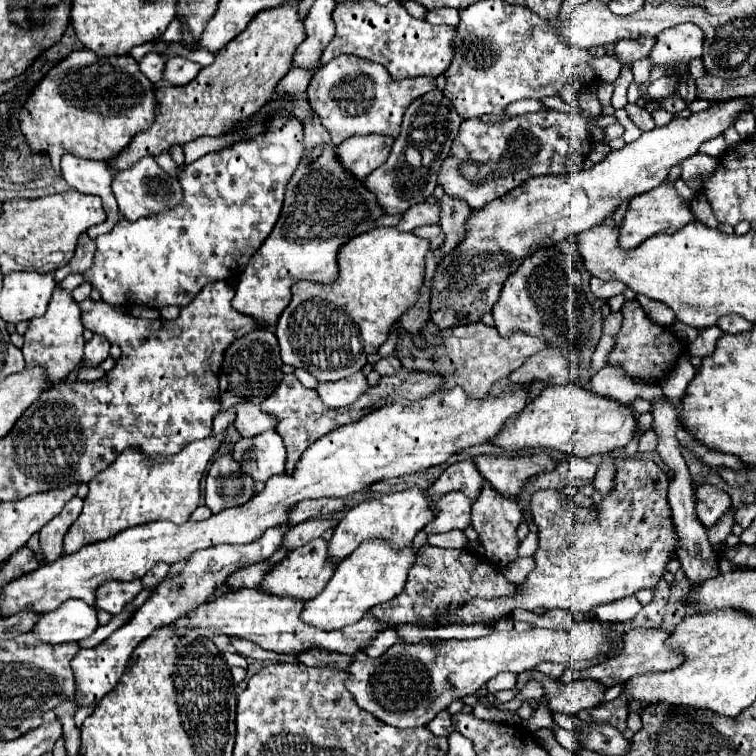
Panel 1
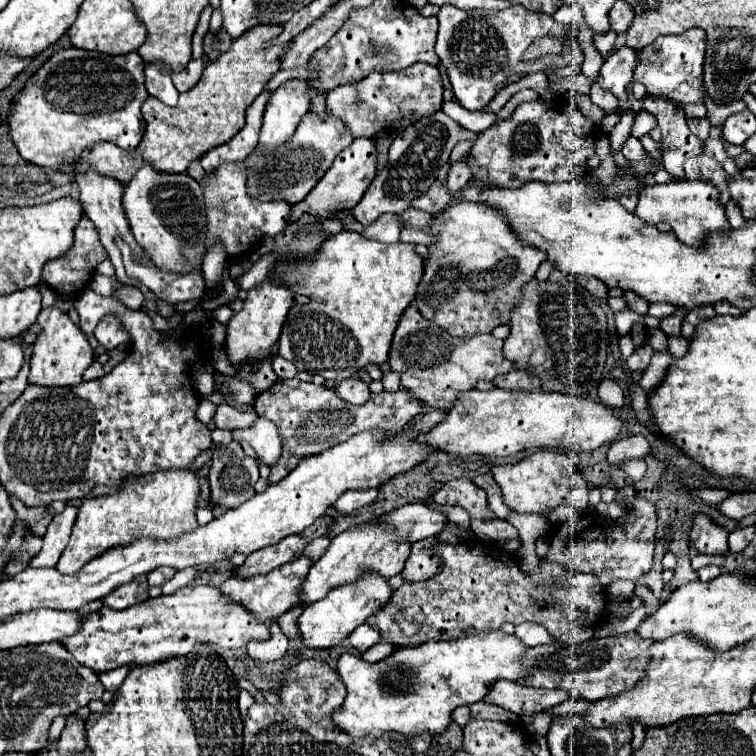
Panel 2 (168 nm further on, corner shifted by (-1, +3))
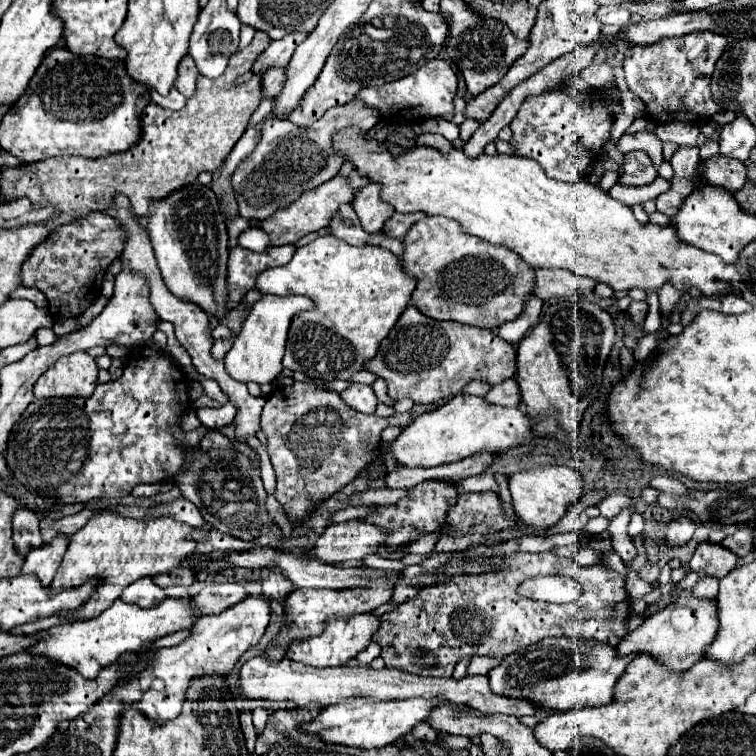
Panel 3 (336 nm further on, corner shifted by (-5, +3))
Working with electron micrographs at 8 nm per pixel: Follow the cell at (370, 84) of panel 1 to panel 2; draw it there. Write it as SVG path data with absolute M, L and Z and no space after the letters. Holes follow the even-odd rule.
M413 64L401 72L371 72L357 84L345 84L327 92L327 114L337 116L355 138L375 136L385 130L407 128L423 116L431 116L443 104L443 84L437 66Z

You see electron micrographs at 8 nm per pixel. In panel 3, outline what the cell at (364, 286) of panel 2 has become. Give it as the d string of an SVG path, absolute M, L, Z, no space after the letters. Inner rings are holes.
M325 234L309 242L307 246L297 248L289 264L261 272L257 276L255 288L261 294L279 294L279 296L301 294L315 302L313 310L295 314L289 328L289 340L287 340L283 366L293 372L303 372L311 380L335 380L335 378L347 380L349 374L363 368L365 360L371 360L375 356L381 340L395 326L401 312L407 308L411 300L415 278L407 276L405 270L401 268L399 258L381 246L357 248Z

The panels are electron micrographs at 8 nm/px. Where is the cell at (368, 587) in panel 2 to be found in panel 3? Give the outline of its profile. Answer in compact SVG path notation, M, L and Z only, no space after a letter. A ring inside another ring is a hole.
M359 614L353 618L331 620L321 636L313 636L303 642L293 642L287 650L287 658L299 664L305 664L305 666L313 666L313 668L345 666L351 658L355 658L361 652L361 648L369 646L377 628L379 628L379 618L375 618L373 614Z

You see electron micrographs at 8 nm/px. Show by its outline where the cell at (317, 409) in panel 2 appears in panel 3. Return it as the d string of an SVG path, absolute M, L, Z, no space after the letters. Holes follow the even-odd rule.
M295 382L291 388L279 388L275 390L263 408L261 414L261 428L267 434L267 452L271 458L271 464L277 474L277 490L275 498L283 504L289 516L305 516L309 512L309 504L317 500L319 504L331 498L335 492L345 488L349 482L355 480L355 476L369 464L373 458L371 448L379 444L381 432L387 426L401 426L405 428L411 422L409 414L395 414L391 418L381 418L377 414L361 414L353 408L349 408L337 392L329 392L323 388L315 388L307 382Z

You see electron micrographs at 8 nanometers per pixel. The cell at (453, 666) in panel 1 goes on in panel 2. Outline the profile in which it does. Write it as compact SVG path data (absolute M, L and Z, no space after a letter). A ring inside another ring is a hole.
M503 630L493 632L477 632L465 638L455 640L439 640L439 642L423 642L417 648L397 648L387 658L371 664L363 660L363 656L345 652L339 656L337 672L347 686L347 698L341 708L333 712L333 722L349 732L355 738L363 736L381 736L383 732L399 732L405 736L415 736L421 732L439 734L447 728L451 720L451 712L457 706L473 704L487 694L489 684L495 680L521 680L529 676L529 670L523 666L523 658L529 646L525 646L515 634L505 634Z

